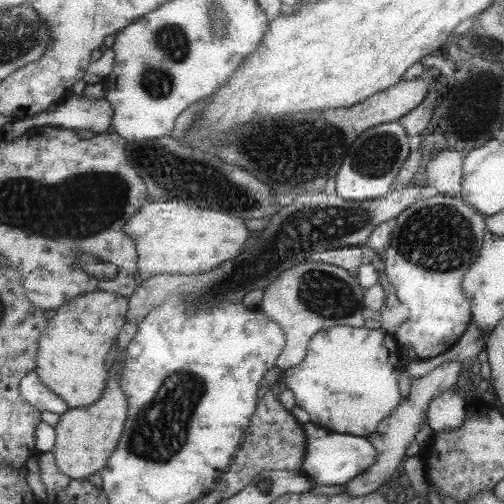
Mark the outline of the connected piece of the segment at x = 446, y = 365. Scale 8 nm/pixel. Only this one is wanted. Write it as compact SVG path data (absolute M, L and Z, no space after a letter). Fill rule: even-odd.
M449 359L436 366L425 376L412 379L407 398L399 399L400 402L391 411L391 414L383 418L381 424L378 425L377 432L367 436L369 441L374 445L375 450L378 451L374 464L369 469L365 469L357 477L354 477L351 482L345 482L343 486L344 494L355 497L369 494L393 474L399 461L402 458L406 458L405 447L408 445L408 442L413 440L415 433L419 430L419 425L425 421L427 403L439 396L441 392L445 392L446 388L454 386L457 374L463 370L461 362Z

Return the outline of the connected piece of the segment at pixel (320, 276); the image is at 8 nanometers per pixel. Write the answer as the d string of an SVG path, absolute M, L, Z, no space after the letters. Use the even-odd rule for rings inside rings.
M303 262L297 264L285 272L281 272L275 282L265 290L262 297L261 310L271 316L274 322L279 324L282 332L286 335L286 345L274 366L288 371L297 366L303 358L306 357L309 349L309 340L314 334L322 332L325 329L331 329L333 326L353 326L363 327L363 303L365 302L364 289L358 284L358 279L343 270L342 267L331 266L323 262Z

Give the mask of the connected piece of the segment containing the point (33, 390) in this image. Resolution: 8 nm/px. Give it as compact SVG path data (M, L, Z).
M36 370L27 373L27 376L21 381L20 388L23 398L42 413L53 412L64 415L69 412L70 406L48 388Z

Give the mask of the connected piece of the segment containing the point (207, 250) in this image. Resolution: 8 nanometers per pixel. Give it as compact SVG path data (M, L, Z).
M151 202L127 221L126 234L134 239L137 268L142 281L158 274L200 274L239 254L249 230L239 218L189 208L177 202Z

